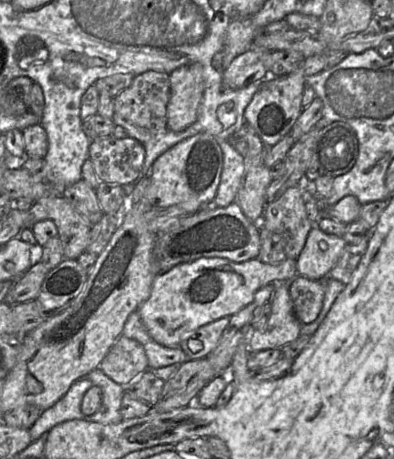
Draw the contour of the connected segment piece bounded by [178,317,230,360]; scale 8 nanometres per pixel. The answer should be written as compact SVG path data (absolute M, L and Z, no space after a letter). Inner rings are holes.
M222 317L199 327L182 338L179 348L189 357L189 360L207 357L216 348L229 320L230 317Z

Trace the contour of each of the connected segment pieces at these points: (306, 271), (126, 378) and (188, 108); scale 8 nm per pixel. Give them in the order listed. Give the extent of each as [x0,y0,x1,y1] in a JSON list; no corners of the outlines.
[[296,225,347,280],[99,336,149,387],[167,63,204,132]]

